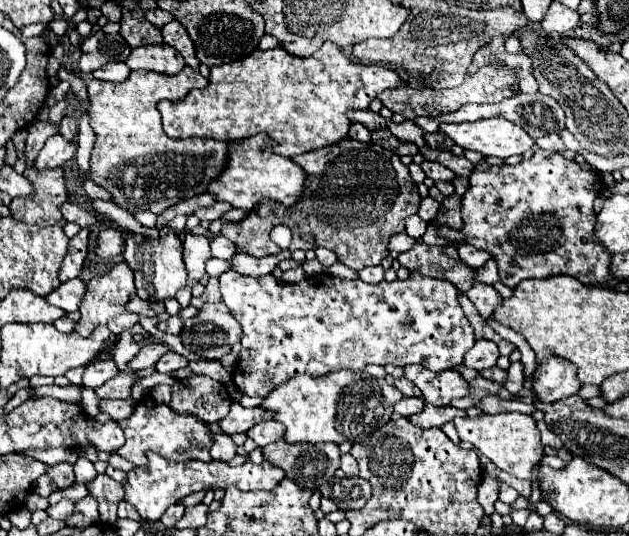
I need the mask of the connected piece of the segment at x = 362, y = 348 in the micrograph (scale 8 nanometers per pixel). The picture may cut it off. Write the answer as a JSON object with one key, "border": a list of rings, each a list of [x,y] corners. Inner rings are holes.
{"border":[[[227,270],[219,276],[221,300],[243,326],[239,362],[233,382],[247,396],[265,398],[277,384],[293,374],[321,376],[341,368],[365,368],[369,364],[409,366],[421,364],[429,370],[447,370],[463,364],[463,356],[475,344],[473,328],[457,302],[457,288],[451,282],[429,278],[419,272],[407,280],[367,284],[363,280],[341,280],[329,274],[305,278],[297,284],[279,284],[273,274],[243,276]]]}

